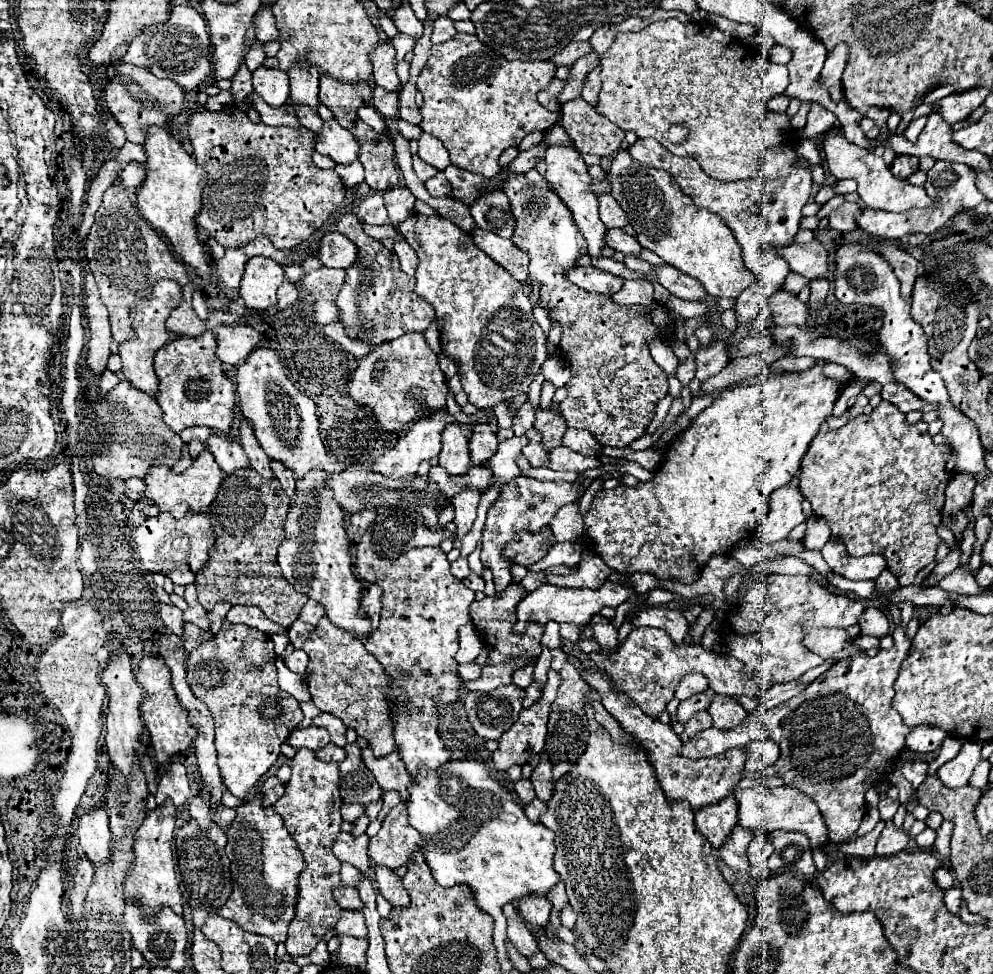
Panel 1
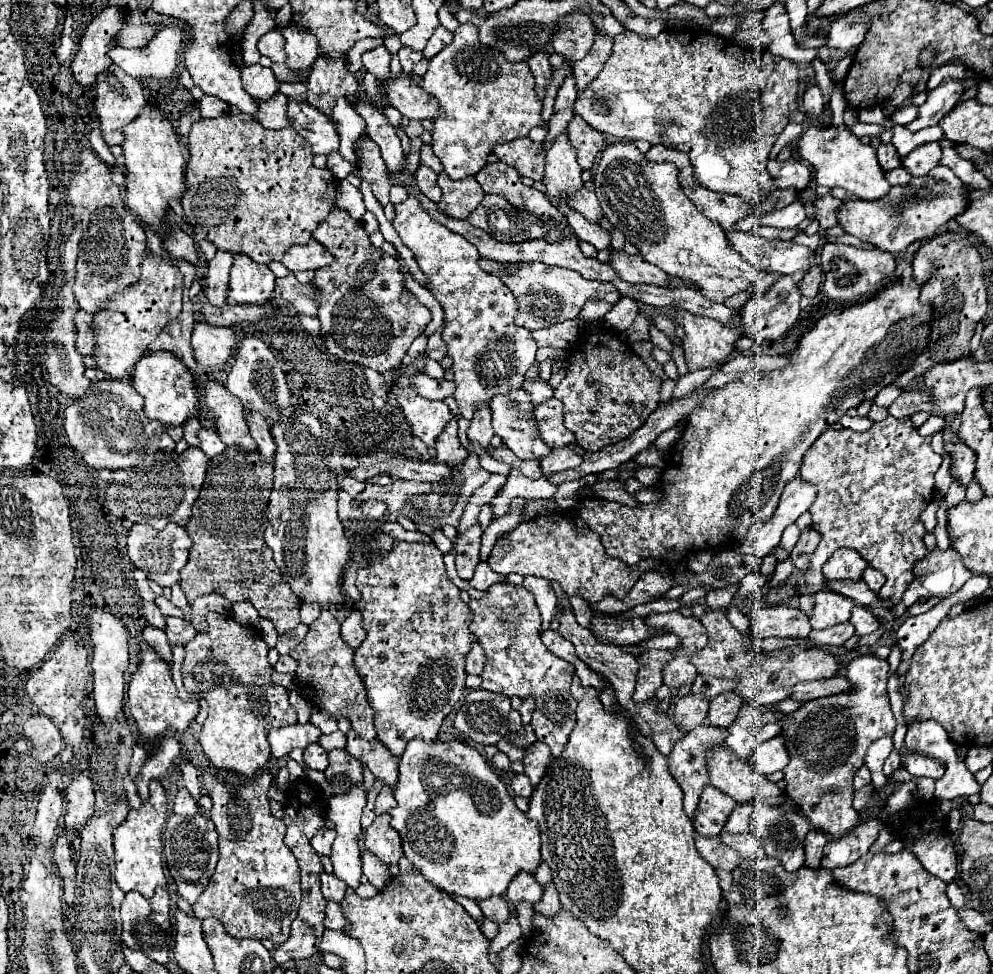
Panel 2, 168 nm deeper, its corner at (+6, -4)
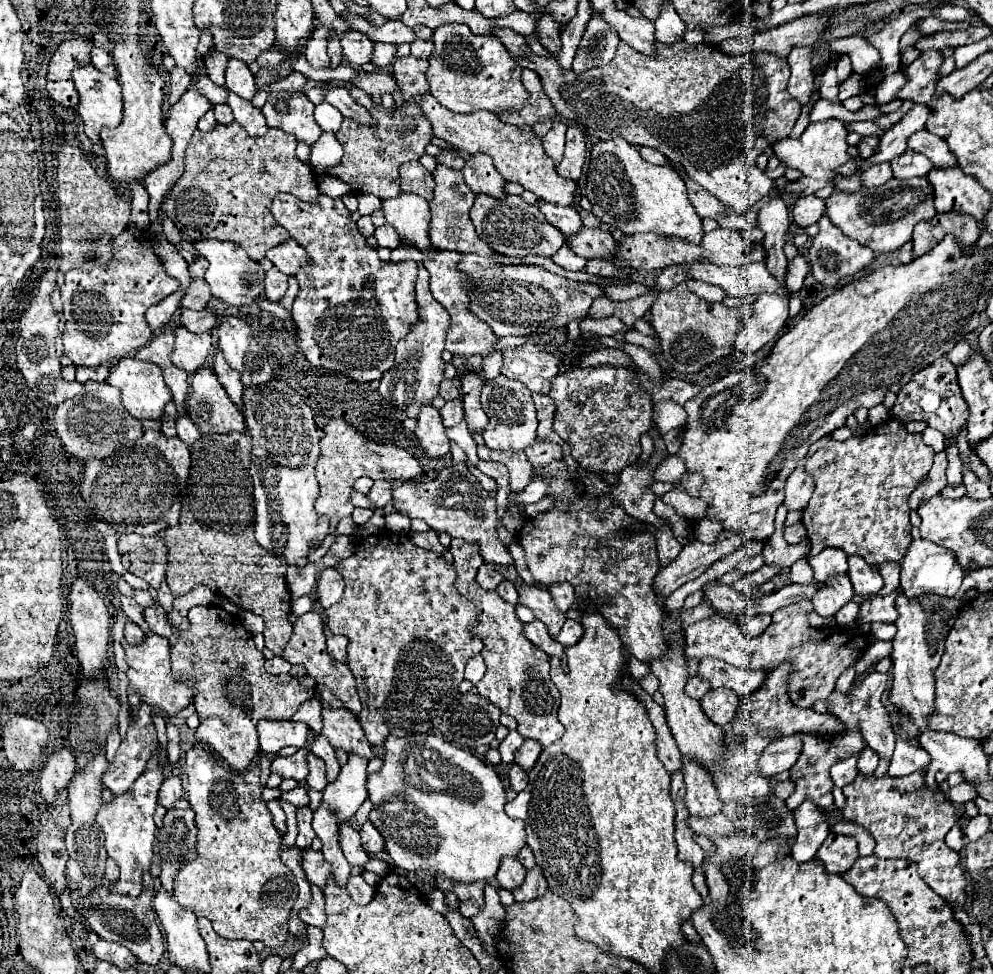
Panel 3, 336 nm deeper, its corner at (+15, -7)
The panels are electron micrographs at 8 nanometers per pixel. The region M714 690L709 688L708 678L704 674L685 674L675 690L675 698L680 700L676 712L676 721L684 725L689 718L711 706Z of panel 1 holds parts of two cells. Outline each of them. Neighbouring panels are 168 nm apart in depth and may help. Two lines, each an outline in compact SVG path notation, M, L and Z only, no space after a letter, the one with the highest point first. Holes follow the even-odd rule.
M685 674L676 687L675 698L678 698L680 701L686 700L686 698L690 698L694 694L703 693L708 687L708 678L705 678L704 674Z
M708 687L701 694L694 694L694 696L686 698L686 700L681 700L676 712L676 721L684 725L694 714L706 710L711 706L714 695L714 690Z

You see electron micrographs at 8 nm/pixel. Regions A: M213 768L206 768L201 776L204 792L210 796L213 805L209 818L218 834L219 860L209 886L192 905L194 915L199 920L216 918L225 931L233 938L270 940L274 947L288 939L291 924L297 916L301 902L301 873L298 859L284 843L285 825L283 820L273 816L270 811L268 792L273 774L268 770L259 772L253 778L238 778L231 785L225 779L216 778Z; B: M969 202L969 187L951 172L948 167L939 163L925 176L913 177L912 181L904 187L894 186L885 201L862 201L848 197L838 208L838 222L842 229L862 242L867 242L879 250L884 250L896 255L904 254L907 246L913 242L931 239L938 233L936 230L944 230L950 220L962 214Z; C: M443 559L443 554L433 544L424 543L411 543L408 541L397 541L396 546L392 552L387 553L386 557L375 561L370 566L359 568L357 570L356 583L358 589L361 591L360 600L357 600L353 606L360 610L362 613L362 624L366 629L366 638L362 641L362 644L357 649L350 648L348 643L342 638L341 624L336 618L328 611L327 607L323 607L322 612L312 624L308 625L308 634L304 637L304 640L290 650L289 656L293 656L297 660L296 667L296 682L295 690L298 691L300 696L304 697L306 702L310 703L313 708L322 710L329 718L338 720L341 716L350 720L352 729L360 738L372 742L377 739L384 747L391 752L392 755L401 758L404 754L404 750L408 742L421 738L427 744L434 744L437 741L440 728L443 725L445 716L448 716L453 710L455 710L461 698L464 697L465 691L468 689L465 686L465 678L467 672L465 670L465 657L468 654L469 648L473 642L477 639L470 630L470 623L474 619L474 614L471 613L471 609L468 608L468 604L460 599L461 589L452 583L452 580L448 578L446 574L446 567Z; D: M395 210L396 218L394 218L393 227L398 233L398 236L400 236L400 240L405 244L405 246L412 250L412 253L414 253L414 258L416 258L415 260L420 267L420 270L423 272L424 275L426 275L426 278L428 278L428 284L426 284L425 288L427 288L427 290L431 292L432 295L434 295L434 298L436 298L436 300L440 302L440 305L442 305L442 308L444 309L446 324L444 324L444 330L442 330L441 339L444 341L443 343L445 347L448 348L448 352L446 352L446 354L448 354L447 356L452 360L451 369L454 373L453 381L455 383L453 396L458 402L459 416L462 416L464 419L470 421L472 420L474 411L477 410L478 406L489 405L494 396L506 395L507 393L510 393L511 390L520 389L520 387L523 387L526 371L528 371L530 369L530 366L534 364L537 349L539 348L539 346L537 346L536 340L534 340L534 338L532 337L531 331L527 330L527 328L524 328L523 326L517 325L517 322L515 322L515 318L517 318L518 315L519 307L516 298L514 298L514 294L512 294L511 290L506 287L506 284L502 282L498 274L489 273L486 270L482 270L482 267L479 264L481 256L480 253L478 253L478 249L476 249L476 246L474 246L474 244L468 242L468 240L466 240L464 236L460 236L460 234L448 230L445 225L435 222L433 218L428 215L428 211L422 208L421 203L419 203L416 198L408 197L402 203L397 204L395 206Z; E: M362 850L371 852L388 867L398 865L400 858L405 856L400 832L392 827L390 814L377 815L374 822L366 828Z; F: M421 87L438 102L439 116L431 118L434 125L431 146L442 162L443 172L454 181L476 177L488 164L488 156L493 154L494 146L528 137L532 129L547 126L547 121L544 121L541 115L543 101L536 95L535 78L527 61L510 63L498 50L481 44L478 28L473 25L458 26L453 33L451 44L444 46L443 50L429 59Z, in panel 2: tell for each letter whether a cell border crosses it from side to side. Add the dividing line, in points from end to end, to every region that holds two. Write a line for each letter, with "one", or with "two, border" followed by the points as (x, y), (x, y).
A: one
B: one
C: two, border (355, 649), (354, 665), (363, 680), (377, 738)
D: one
E: one
F: one

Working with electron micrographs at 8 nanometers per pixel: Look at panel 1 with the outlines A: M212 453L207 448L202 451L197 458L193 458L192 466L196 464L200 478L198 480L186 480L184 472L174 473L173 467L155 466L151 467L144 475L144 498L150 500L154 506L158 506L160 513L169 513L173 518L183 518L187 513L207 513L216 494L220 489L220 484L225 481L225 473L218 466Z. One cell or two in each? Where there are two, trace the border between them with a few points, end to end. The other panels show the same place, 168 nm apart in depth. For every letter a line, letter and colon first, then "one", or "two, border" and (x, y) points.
A: one

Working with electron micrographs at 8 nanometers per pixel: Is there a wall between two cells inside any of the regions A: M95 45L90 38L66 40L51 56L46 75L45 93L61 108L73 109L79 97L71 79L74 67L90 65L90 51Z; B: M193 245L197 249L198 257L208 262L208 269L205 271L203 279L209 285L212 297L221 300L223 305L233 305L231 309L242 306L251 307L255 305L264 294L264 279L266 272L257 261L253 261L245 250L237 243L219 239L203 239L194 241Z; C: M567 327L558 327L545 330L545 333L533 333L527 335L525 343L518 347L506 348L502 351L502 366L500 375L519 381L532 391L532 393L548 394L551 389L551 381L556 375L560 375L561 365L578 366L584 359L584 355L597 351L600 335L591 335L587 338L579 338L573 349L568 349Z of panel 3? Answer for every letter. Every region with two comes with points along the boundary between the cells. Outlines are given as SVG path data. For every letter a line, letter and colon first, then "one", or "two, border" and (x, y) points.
A: one
B: one
C: one

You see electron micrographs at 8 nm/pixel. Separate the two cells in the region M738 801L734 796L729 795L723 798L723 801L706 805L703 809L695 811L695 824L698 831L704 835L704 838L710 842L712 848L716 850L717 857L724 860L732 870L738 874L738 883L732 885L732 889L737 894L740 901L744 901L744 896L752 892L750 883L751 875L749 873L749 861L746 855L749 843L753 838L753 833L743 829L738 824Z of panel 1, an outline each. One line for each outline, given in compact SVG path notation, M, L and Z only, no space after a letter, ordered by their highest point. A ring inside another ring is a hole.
M729 795L723 801L706 805L695 811L695 824L698 831L717 850L727 841L732 828L738 824L738 801Z
M736 824L727 841L724 841L722 847L716 850L717 857L724 860L738 874L738 883L732 885L732 889L740 901L744 901L744 896L753 890L750 883L751 875L748 874L749 861L746 855L752 838L752 832L743 829L740 824Z

